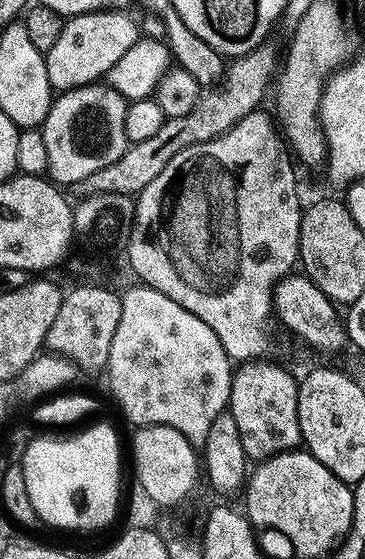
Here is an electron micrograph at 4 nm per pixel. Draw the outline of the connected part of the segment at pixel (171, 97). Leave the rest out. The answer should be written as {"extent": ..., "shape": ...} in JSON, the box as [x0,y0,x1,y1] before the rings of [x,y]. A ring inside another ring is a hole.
{"extent":[106,37,202,119],"shape":[[[144,37],[134,45],[134,49],[130,49],[130,53],[127,53],[122,61],[118,61],[118,65],[107,75],[106,83],[133,104],[146,102],[154,96],[154,100],[165,111],[168,119],[185,119],[196,108],[196,102],[202,94],[202,86],[186,69],[173,63],[173,52],[170,49],[168,52],[166,44]],[[170,65],[172,68],[166,72]],[[164,73],[165,75],[162,76]],[[160,77],[160,84],[157,85]]]}

